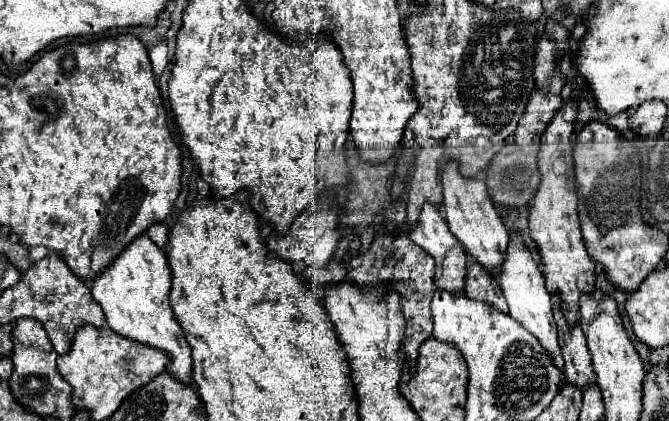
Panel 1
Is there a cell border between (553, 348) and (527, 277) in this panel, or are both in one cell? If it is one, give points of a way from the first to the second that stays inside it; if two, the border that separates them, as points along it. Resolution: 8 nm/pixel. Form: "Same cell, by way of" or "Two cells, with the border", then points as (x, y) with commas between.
Same cell, by way of (535, 306)

